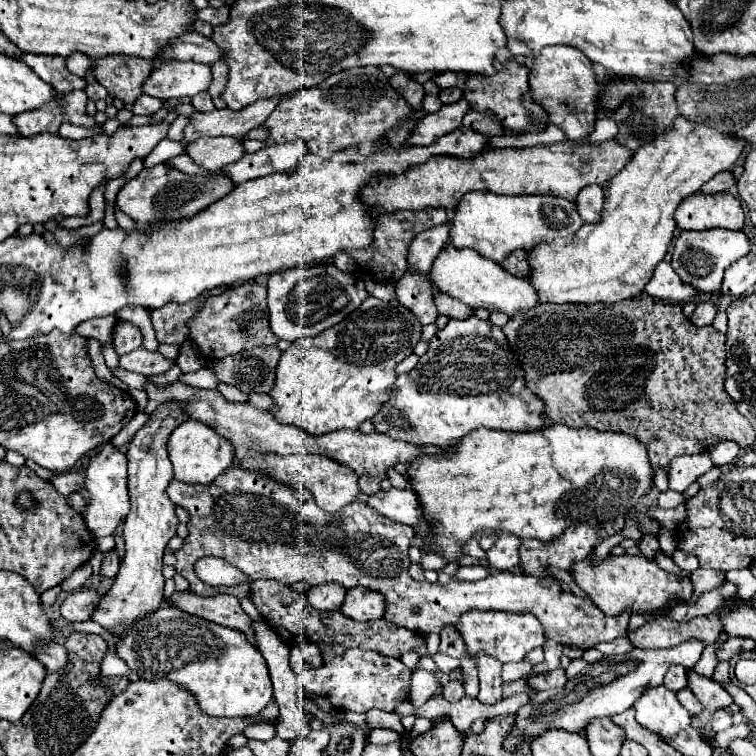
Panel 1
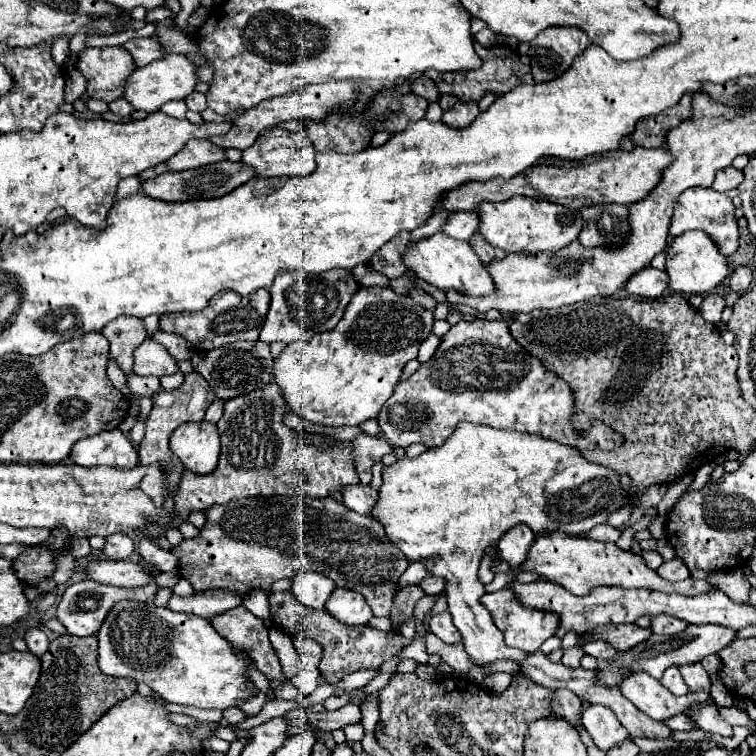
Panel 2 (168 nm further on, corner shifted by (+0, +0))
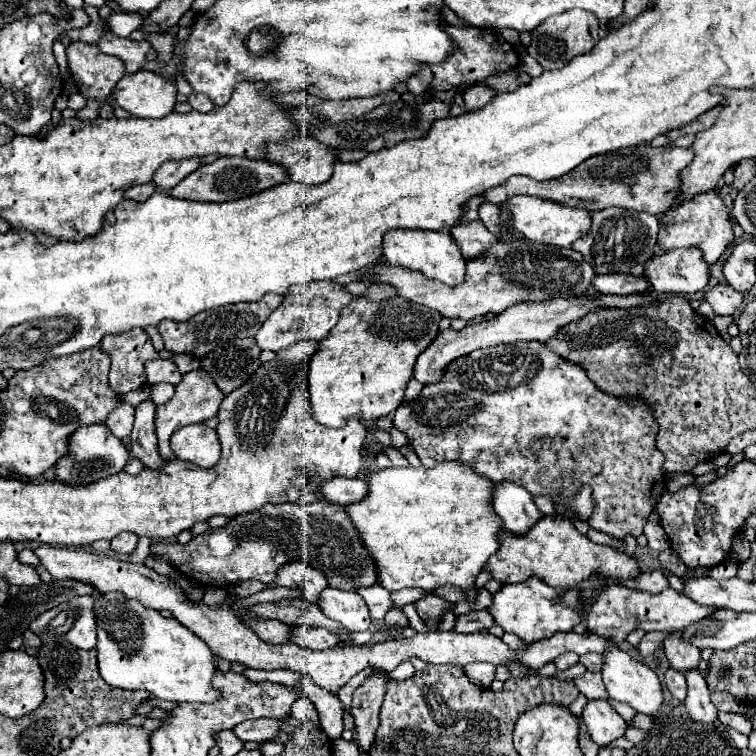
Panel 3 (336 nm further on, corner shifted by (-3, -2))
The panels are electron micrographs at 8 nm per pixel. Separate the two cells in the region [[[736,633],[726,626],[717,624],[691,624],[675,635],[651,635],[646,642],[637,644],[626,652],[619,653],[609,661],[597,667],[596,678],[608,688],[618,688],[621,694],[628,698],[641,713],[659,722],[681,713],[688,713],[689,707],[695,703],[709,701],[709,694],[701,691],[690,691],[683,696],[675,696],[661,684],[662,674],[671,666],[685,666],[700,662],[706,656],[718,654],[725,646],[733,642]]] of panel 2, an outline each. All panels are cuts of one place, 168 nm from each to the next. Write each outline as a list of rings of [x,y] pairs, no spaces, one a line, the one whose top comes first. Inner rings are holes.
[[[691,624],[687,625],[685,630],[681,631],[681,634],[651,635],[651,638],[646,642],[641,642],[641,644],[637,644],[632,649],[619,653],[616,657],[599,665],[596,671],[596,678],[608,688],[618,689],[620,689],[622,679],[638,671],[650,674],[652,678],[661,681],[662,674],[671,666],[680,667],[700,662],[706,656],[718,654],[719,651],[735,639],[737,639],[736,633],[733,630],[717,624]]]
[[[641,671],[622,679],[620,691],[641,713],[659,722],[668,721],[681,713],[688,713],[689,707],[695,703],[709,701],[709,694],[701,691],[690,691],[683,696],[675,696],[660,680]]]

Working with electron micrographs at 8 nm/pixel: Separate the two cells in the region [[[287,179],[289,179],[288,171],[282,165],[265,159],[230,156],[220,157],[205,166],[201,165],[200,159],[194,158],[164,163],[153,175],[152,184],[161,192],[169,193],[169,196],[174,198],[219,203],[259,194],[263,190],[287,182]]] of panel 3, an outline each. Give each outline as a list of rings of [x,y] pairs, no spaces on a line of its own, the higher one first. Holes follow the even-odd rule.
[[[220,157],[211,164],[200,165],[196,171],[182,179],[170,190],[169,196],[196,202],[228,202],[239,200],[253,194],[259,194],[278,184],[287,182],[288,171],[282,165],[265,159],[250,159],[243,157]]]
[[[194,158],[164,163],[153,175],[152,184],[161,192],[170,193],[174,186],[177,186],[182,179],[196,171],[200,165],[200,159]]]

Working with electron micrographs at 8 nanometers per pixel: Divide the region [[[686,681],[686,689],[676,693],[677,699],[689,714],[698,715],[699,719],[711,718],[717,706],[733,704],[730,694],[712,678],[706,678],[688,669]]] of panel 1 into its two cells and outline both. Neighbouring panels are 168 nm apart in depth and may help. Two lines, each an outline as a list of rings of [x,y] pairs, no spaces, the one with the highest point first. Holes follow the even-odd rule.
[[[688,669],[686,681],[689,690],[695,694],[699,703],[704,707],[704,710],[698,715],[699,719],[708,720],[711,718],[716,712],[717,706],[733,704],[730,694],[712,678],[706,678],[694,670]]]
[[[689,687],[677,692],[676,696],[677,699],[679,699],[679,703],[681,703],[691,715],[699,715],[702,710],[704,710],[703,705],[699,703],[699,700],[697,700],[695,694],[689,690]]]

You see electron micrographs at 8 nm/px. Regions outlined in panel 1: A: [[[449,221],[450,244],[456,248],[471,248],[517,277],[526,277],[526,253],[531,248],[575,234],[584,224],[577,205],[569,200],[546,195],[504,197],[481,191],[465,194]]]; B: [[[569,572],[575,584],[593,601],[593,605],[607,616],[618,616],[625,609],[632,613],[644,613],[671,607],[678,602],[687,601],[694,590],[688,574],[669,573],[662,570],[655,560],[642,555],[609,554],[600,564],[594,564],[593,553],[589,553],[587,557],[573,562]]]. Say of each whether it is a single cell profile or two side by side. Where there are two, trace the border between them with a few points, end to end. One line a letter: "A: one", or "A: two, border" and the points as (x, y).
A: two, border (526, 252), (520, 248), (514, 249), (500, 263)
B: one

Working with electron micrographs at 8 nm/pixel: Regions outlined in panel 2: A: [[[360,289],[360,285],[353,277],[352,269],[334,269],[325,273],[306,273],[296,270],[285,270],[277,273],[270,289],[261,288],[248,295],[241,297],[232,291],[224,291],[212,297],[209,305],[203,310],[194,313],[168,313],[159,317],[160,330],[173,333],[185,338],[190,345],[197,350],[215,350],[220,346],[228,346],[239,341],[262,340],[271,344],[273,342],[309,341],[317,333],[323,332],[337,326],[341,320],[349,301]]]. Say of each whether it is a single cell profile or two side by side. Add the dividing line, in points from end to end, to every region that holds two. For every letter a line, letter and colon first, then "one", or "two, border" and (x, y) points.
A: two, border (269, 289), (269, 305), (258, 335), (259, 339)

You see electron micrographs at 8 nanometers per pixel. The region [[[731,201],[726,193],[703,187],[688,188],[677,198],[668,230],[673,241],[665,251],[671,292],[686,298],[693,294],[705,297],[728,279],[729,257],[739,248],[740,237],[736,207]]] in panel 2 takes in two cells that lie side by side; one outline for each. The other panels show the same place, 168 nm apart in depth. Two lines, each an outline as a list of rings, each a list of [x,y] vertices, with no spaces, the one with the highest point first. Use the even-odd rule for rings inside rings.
[[[695,187],[688,188],[677,198],[674,204],[674,214],[671,217],[669,235],[680,236],[683,232],[699,230],[707,233],[718,244],[721,255],[731,257],[739,248],[739,226],[737,226],[736,207],[731,198],[722,192],[713,191],[711,188]]]
[[[699,230],[683,232],[680,236],[672,237],[671,247],[666,249],[667,264],[665,270],[669,275],[671,292],[679,293],[684,297],[707,296],[727,280],[730,273],[729,257],[721,255],[718,244],[707,233]]]

